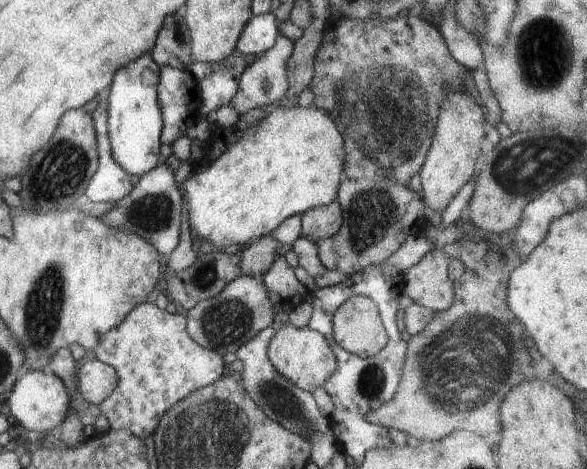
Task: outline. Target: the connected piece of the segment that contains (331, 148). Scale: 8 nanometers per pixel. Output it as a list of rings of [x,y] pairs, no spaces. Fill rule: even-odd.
[[[314,105],[275,106],[267,117],[240,134],[237,143],[227,148],[225,153],[182,183],[181,197],[182,201],[186,201],[183,216],[189,221],[189,227],[199,233],[199,241],[207,239],[207,243],[215,243],[220,250],[236,251],[255,239],[272,234],[284,219],[335,200],[344,178],[345,157],[343,137],[329,113]]]

